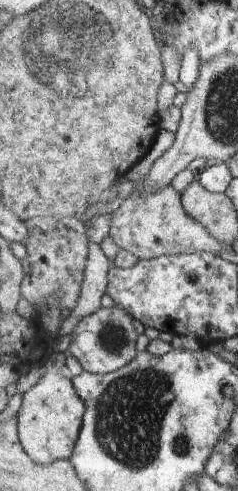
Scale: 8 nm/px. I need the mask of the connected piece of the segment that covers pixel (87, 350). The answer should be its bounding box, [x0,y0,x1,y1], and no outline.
[68,304,139,375]

